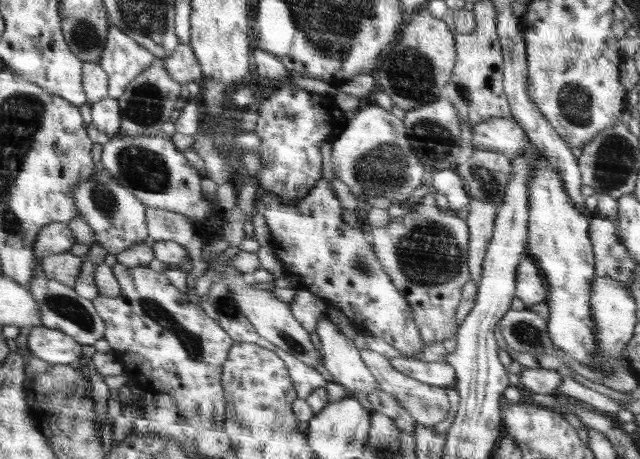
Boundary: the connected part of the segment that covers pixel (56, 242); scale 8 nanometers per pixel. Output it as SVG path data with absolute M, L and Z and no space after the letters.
M51 223L39 231L35 243L35 258L40 261L47 255L68 252L76 240L67 223Z

